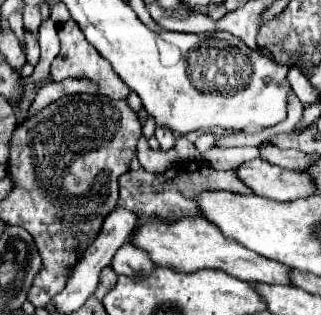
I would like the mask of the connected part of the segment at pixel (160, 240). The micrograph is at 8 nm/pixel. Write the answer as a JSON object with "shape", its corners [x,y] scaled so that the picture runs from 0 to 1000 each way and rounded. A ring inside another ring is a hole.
{"shape":[[[470,692],[452,717],[427,724],[427,737],[408,749],[408,775],[433,781],[439,794],[464,800],[470,825],[489,844],[533,844],[533,857],[564,870],[595,870],[632,851],[695,857],[745,889],[763,895],[813,895],[813,902],[882,902],[913,908],[907,895],[907,851],[882,844],[875,832],[819,819],[745,768],[707,756],[688,743],[676,717],[664,717],[645,692],[564,692],[539,711],[508,711],[483,692]]]}

